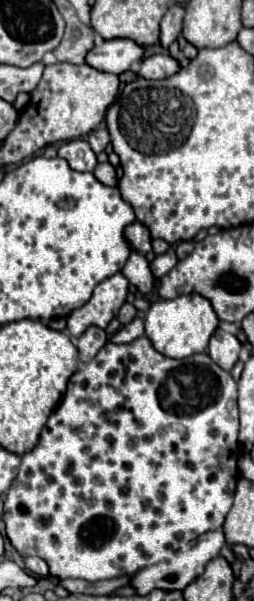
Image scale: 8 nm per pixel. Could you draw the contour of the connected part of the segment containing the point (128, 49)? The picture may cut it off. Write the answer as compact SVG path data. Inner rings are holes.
M107 40L95 48L91 48L85 56L85 62L99 70L111 74L123 74L133 68L143 58L143 48L133 44L133 40Z

